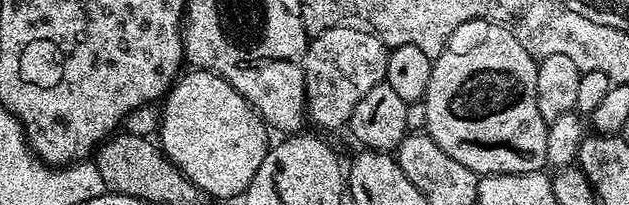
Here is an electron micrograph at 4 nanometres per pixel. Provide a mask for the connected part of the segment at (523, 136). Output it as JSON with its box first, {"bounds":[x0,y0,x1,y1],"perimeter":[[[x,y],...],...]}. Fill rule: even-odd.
{"bounds":[422,19,548,175],"perimeter":[[[474,19],[465,21],[465,25],[457,25],[453,29],[453,37],[449,37],[447,48],[438,55],[431,64],[431,76],[429,77],[429,89],[427,96],[422,99],[425,105],[425,117],[427,118],[426,134],[431,136],[453,161],[461,161],[465,169],[473,169],[476,175],[508,175],[509,173],[529,173],[530,171],[543,171],[548,166],[545,153],[545,141],[547,140],[546,121],[541,117],[541,109],[537,107],[537,69],[539,68],[536,56],[531,55],[525,45],[515,36],[510,27],[502,23],[493,23],[490,19]]]}

